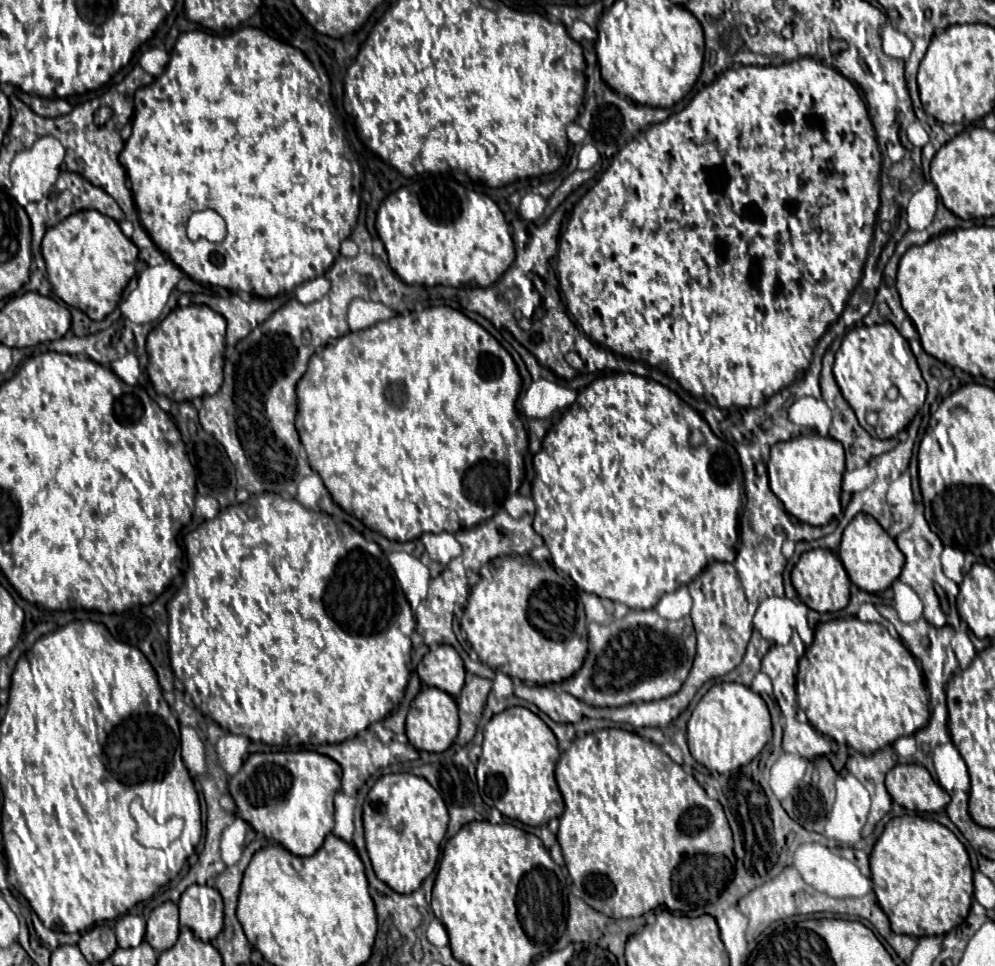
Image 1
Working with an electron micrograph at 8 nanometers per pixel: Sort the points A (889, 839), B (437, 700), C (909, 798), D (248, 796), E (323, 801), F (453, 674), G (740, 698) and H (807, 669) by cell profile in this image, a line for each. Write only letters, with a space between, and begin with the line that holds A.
A
B
C
D E
F
G
H

